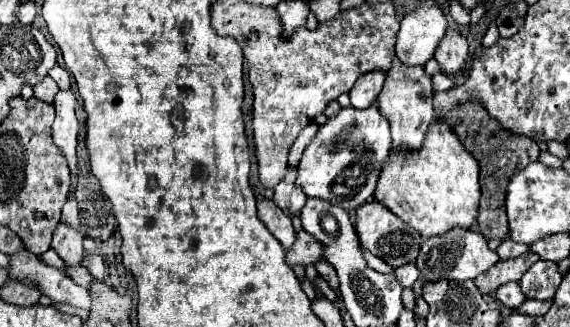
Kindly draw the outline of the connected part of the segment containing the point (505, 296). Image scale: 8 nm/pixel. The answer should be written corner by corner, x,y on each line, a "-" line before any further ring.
509,282
509,284
503,284
503,286
499,286
497,288
497,300
503,304
503,306
507,306
507,308
517,308
523,300
525,300
525,296
523,296
523,292
521,292
521,288
519,288
519,284
517,282

